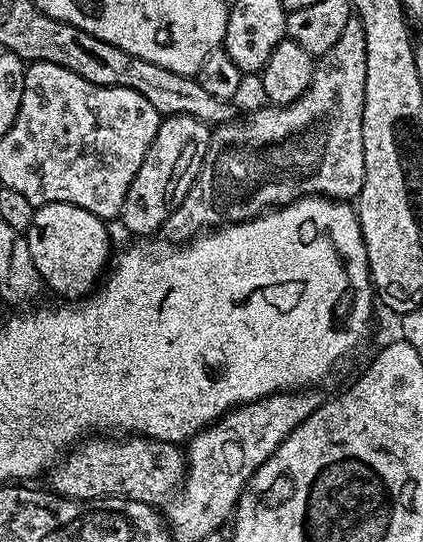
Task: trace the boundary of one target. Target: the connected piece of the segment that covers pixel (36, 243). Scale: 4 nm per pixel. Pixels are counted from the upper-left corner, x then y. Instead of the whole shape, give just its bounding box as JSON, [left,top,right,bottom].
[27,203,111,301]

